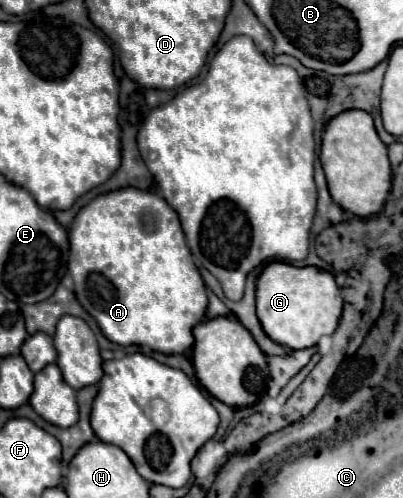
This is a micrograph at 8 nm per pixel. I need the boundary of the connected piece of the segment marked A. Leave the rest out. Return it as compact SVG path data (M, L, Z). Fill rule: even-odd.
M135 187L99 195L75 215L69 227L69 243L67 267L75 281L75 295L111 343L147 345L169 355L193 347L193 327L205 321L207 289L191 259L179 217L163 197Z

